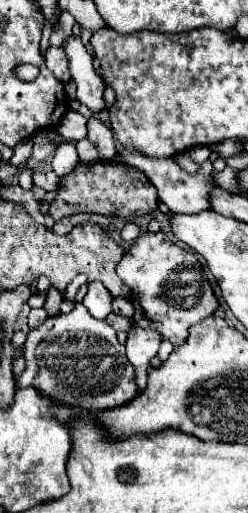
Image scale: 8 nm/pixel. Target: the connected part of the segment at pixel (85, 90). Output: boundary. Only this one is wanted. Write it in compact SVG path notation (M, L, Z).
M70 35L70 37L66 37L62 49L68 57L68 67L70 67L72 81L78 87L78 97L76 99L82 105L90 107L92 111L106 109L106 105L102 101L102 91L104 91L106 85L102 83L100 75L94 71L92 55L88 53L82 39L78 35Z

